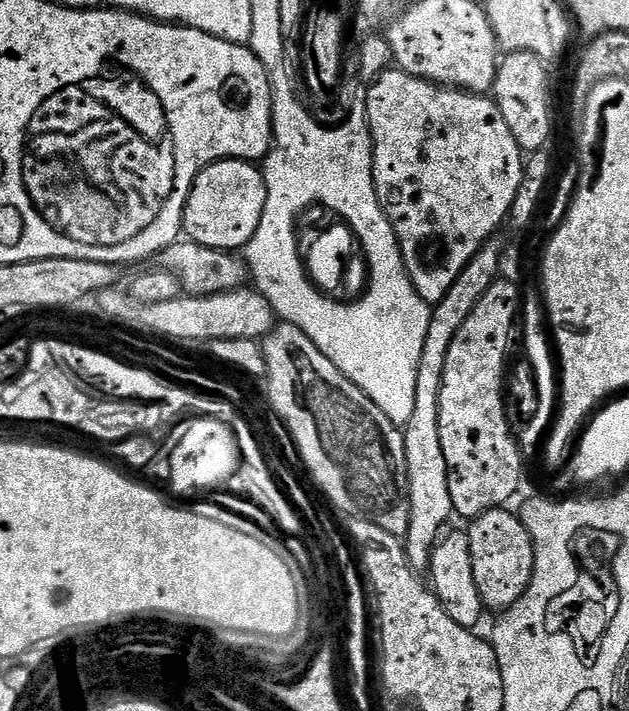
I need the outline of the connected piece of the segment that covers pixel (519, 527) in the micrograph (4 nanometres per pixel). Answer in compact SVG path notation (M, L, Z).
M507 507L486 510L483 514L475 517L470 526L467 525L466 531L470 538L470 558L474 562L474 582L478 582L478 594L482 598L485 609L494 610L493 613L499 614L505 608L514 606L522 594L528 588L528 583L534 570L534 542L526 530L526 526L520 520L515 511L508 512Z

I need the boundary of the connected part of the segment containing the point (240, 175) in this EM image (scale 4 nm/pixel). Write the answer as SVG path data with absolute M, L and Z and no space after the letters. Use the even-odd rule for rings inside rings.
M219 160L198 174L184 203L183 235L193 244L221 250L240 250L254 238L266 206L264 173L247 160Z

